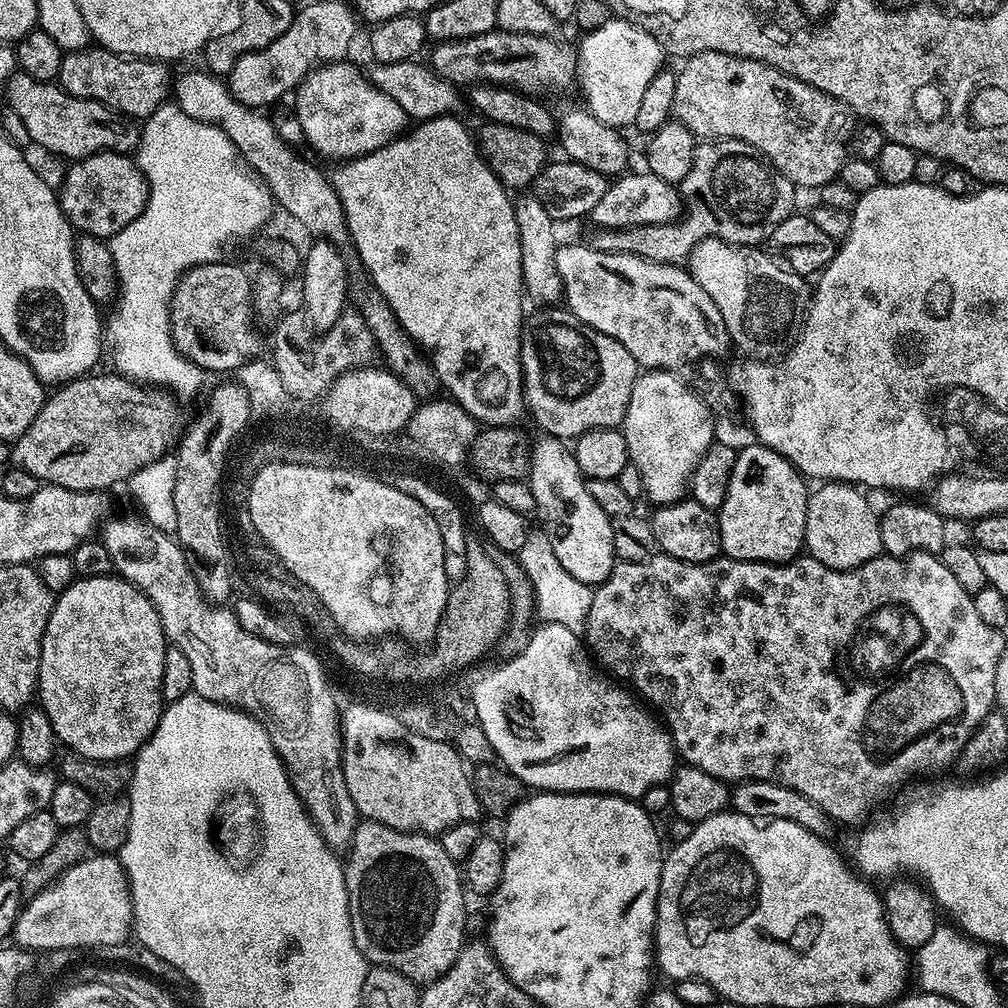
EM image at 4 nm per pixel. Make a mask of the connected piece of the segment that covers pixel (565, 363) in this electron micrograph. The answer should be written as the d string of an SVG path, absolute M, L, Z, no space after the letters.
M544 306L527 317L522 325L520 334L520 361L522 362L522 370L524 371L524 402L527 411L532 412L532 416L541 424L543 431L549 436L558 436L561 440L568 442L573 438L583 434L586 430L594 430L595 428L614 428L623 425L624 415L628 409L630 402L630 394L634 390L634 382L638 375L638 365L636 359L630 354L630 350L626 350L626 346L622 346L622 342L618 342L614 338L610 338L606 334L602 334L598 330L594 330L590 326L586 326L586 322L582 322L569 312L564 306Z

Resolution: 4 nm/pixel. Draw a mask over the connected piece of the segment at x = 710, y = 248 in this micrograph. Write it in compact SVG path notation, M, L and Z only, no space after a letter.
M711 236L698 242L688 255L686 267L691 272L694 282L710 294L710 302L718 306L718 314L722 314L722 322L728 331L729 341L745 352L745 357L757 360L770 360L779 357L789 347L790 337L798 324L796 311L803 309L810 300L810 288L805 277L797 272L791 272L775 256L769 254L763 247L746 244L731 244Z

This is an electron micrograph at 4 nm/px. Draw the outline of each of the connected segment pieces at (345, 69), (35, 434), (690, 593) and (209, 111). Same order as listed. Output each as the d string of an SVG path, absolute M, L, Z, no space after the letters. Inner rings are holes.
M333 62L319 65L313 68L294 90L296 120L300 123L300 128L304 131L309 146L314 151L329 156L332 162L352 160L356 156L365 156L386 146L405 131L404 123L409 123L410 120L402 110L402 106L398 106L398 102L394 102L394 98L382 94L382 90L375 88L363 71L359 72L354 65L348 63Z
M89 374L79 376L77 380L69 380L68 383L59 385L53 391L56 392L53 396L51 393L45 399L42 410L38 410L38 418L34 418L34 422L30 422L27 430L12 444L13 465L25 468L44 484L79 492L103 493L104 488L112 488L120 483L123 485L131 480L139 468L159 460L177 443L182 423L180 424L180 412L171 400L171 395L165 394L159 387L145 386L119 374L96 375Z
M912 552L905 557L881 554L857 568L831 568L807 554L789 560L786 564L761 564L759 560L731 558L691 564L673 556L657 554L648 560L617 563L610 578L606 578L606 582L599 584L593 591L590 614L584 623L582 636L591 655L613 677L629 676L633 684L631 687L653 709L660 708L659 715L671 732L672 742L683 763L698 766L706 770L706 774L714 774L714 778L725 782L765 780L790 786L790 790L806 794L806 798L810 798L810 802L817 804L833 821L859 825L869 819L868 811L875 804L882 803L891 792L899 793L913 778L923 777L920 776L923 772L936 772L947 764L955 765L970 734L974 734L982 718L993 711L996 704L994 678L1006 636L1001 629L986 626L986 621L976 613L972 598L973 593L962 590L961 584L956 581L954 574L950 574L950 570L946 570L939 555L930 552ZM852 620L872 622L872 734L868 738L868 756L864 750L864 736L860 746L860 720L846 720L846 704L842 704L842 686L838 684L838 680L848 680L848 674L834 678L832 670L828 668L832 654L830 650L836 648L836 628L848 626L848 622Z
M207 70L200 72L184 72L180 77L174 80L174 102L186 114L190 114L195 120L201 120L203 124L214 124L220 128L234 142L234 146L240 151L245 164L268 185L272 191L273 201L280 204L293 216L300 220L300 224L311 235L316 238L331 240L337 246L344 246L349 243L348 223L344 217L344 207L334 190L331 179L320 168L315 168L308 160L303 160L286 141L280 137L280 132L267 120L263 111L247 108L238 98L232 96L227 83L219 75L213 74Z

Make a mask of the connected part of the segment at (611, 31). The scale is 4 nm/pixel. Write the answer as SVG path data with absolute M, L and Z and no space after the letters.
M619 18L608 20L606 26L598 26L598 30L585 32L579 38L580 44L576 48L576 79L578 89L584 95L583 103L594 114L594 118L598 118L598 122L606 122L606 126L623 129L624 124L631 125L638 114L638 105L642 103L642 94L646 94L646 86L650 86L650 78L662 70L662 49L659 42L646 30L635 28L628 20Z

